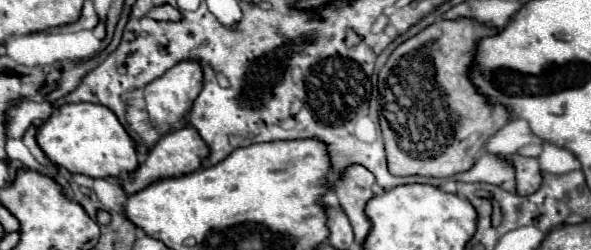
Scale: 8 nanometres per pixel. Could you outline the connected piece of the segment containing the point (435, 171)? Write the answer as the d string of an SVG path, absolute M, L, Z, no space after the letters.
M472 17L438 19L418 35L400 43L388 57L378 75L378 103L380 125L386 143L388 169L392 175L426 175L426 177L452 177L472 169L476 153L484 149L486 141L496 135L508 121L510 113L502 103L492 103L470 81L468 73L476 59L476 45L480 39L500 33L498 27L490 27Z

